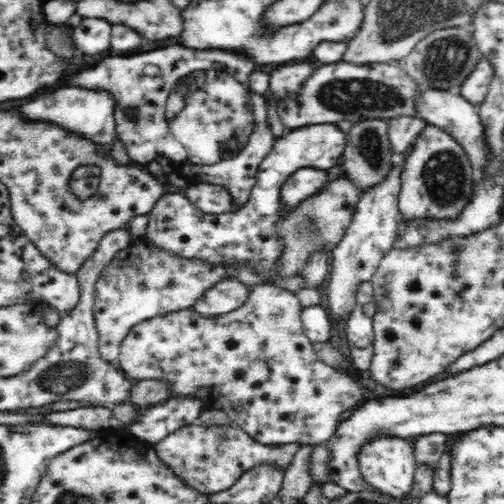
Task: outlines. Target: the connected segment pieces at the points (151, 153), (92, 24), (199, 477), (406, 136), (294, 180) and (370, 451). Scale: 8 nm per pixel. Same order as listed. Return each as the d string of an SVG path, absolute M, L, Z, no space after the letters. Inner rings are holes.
M168 46L128 58L106 58L94 68L70 77L67 85L106 90L117 100L113 132L123 142L129 160L147 164L161 153L169 163L185 165L184 174L191 183L222 186L230 193L234 204L244 206L256 184L260 163L276 141L267 124L267 97L257 93L249 95L242 86L252 70L256 70L256 65L248 56L234 52L194 52L182 46ZM150 66L158 68L158 72L150 74ZM196 70L206 74L206 78L198 78L205 82L198 86L200 89L196 88L196 76L186 76ZM126 110L133 110L135 118L130 119Z
M83 18L72 30L72 42L79 54L98 54L110 48L110 22L102 18Z
M231 423L219 426L186 425L153 444L153 447L157 456L169 465L169 468L172 468L172 471L177 473L185 484L188 484L190 488L196 488L198 492L209 493L211 496L230 488L240 476L255 465L276 464L281 465L281 468L287 468L294 454L300 449L300 444L267 447L256 442L247 432Z
M396 116L387 120L389 149L396 156L405 154L414 143L418 133L422 133L426 123L420 118L412 116Z
M298 168L290 178L284 182L280 190L281 201L284 206L295 207L302 201L318 194L326 186L333 172L321 168Z
M376 434L366 444L362 444L362 448L358 450L358 466L363 479L370 488L377 489L382 494L395 499L414 493L412 480L414 480L417 465L413 442L402 437Z

